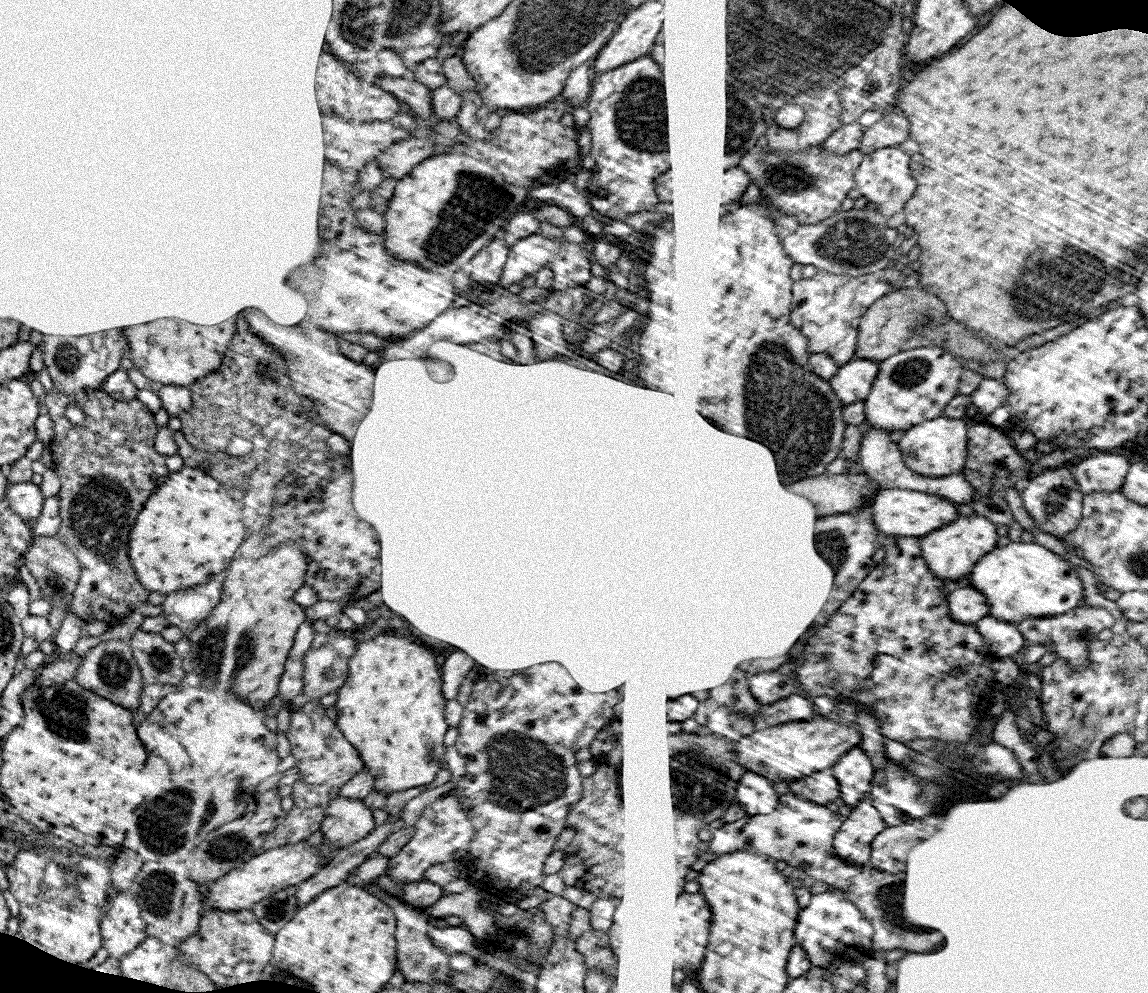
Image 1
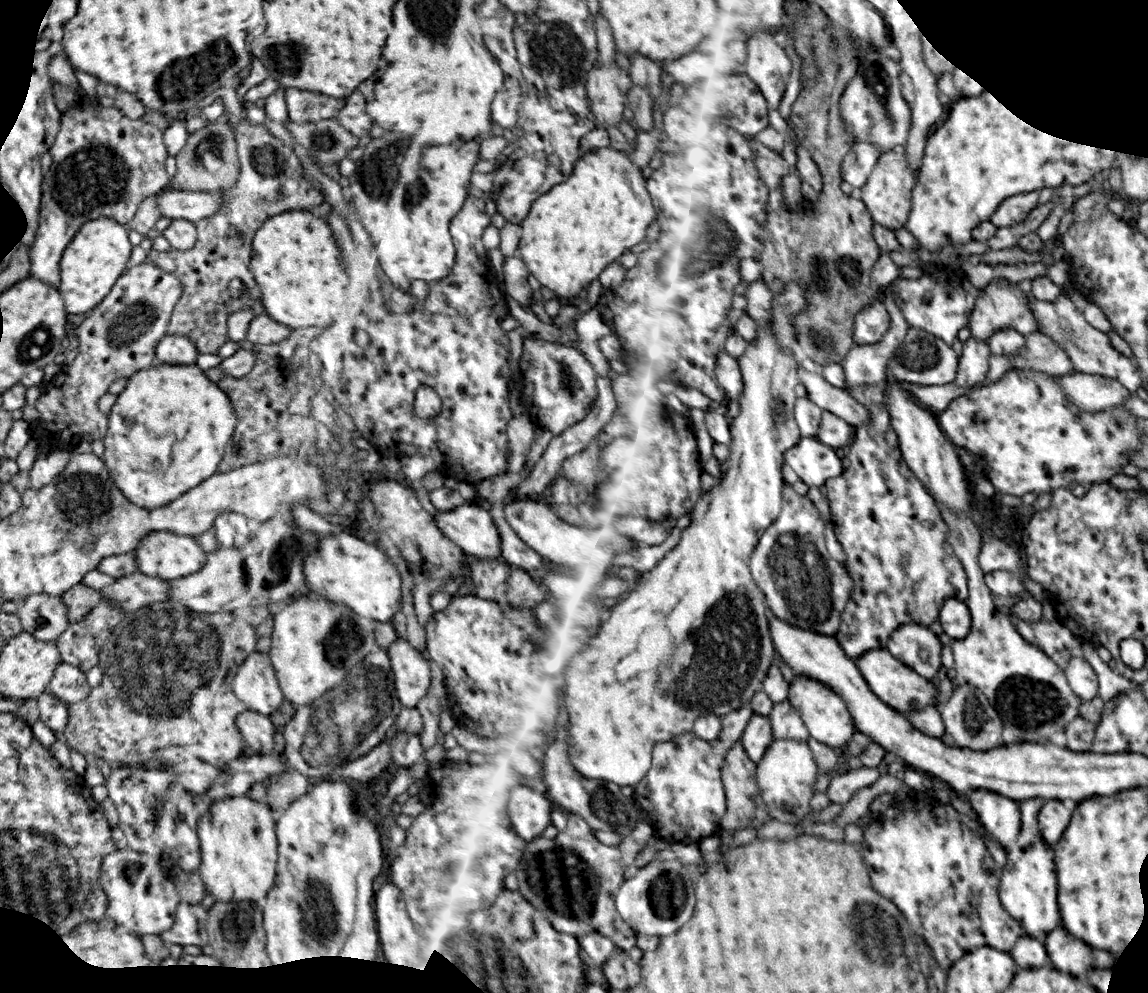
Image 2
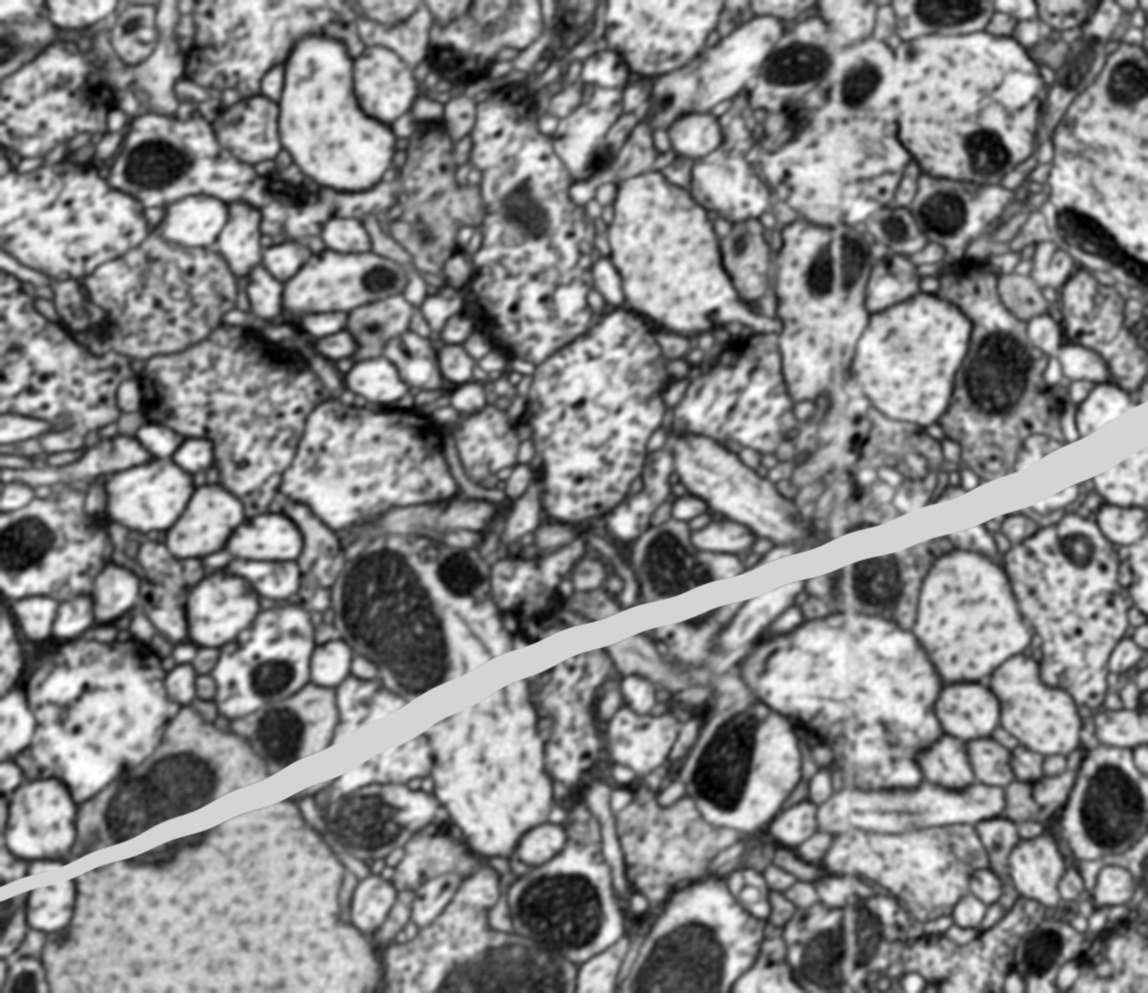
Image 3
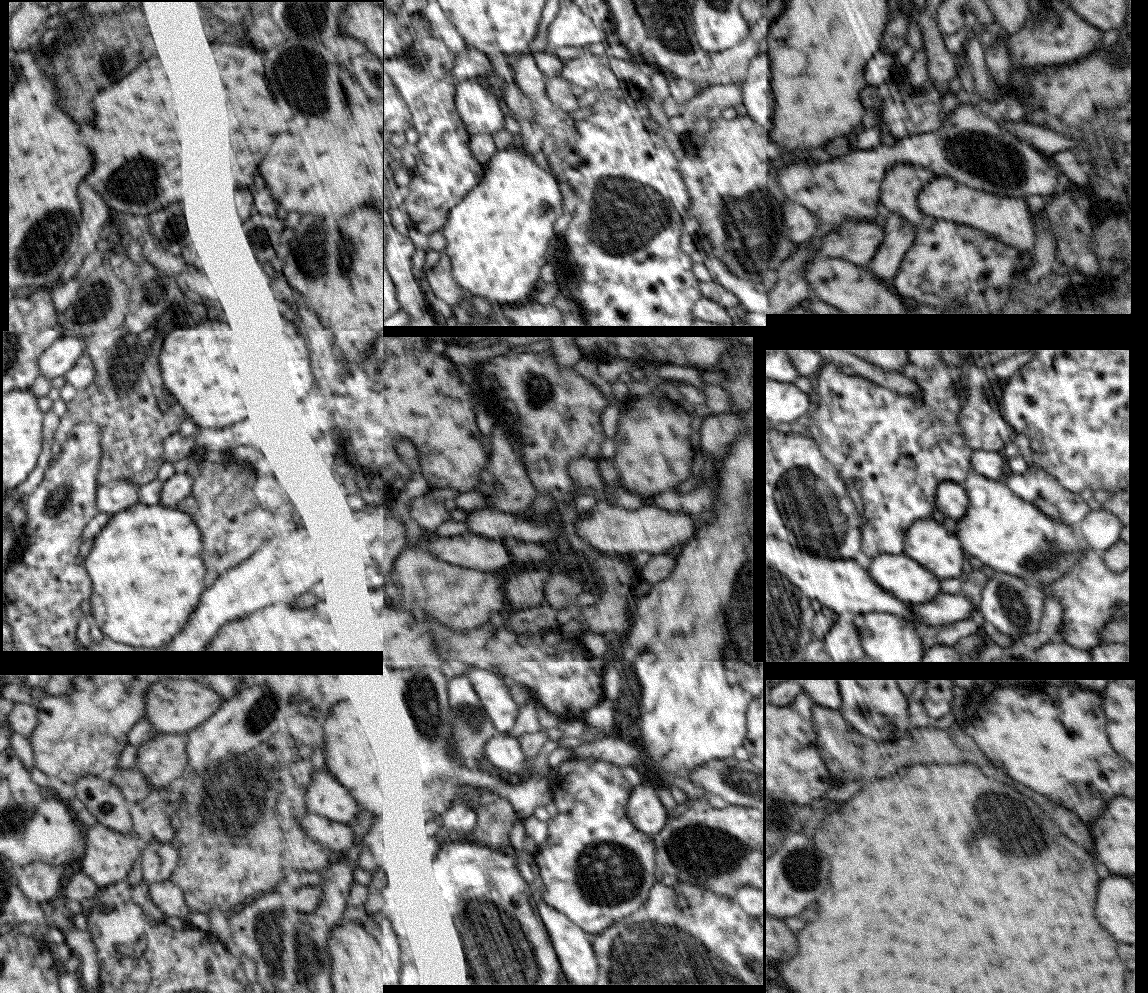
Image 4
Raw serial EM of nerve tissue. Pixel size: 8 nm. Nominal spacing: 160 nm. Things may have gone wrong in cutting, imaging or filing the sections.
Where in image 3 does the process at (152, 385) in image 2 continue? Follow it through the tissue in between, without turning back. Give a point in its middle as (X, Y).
(969, 621)

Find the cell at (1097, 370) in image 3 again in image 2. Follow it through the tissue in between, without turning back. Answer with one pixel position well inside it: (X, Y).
(193, 207)

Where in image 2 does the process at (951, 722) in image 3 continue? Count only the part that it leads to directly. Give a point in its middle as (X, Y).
(165, 555)

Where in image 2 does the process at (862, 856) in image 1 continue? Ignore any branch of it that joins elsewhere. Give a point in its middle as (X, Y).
(1001, 306)

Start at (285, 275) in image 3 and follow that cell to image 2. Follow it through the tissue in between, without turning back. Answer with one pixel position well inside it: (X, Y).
(924, 359)

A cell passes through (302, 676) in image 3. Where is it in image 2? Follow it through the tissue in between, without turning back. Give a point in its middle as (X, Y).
(789, 773)

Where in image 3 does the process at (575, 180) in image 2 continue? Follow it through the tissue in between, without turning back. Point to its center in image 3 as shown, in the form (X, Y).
(669, 259)

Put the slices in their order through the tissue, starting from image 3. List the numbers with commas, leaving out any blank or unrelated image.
3, 1, 4, 2

